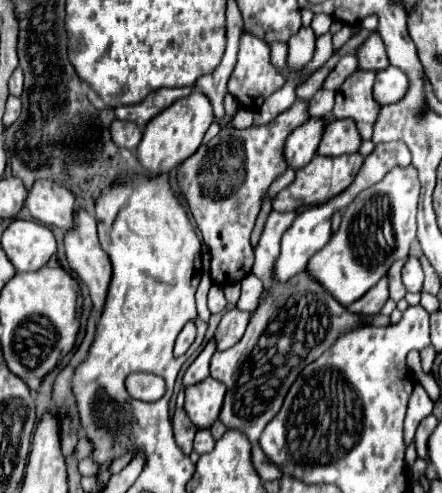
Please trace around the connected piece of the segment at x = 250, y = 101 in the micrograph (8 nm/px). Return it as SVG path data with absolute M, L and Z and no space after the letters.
M243 32L241 34L241 42L239 42L239 56L237 56L237 64L235 70L227 82L227 92L233 94L241 106L249 108L249 110L257 110L275 90L279 90L285 84L285 76L271 64L271 50L269 44L257 40L255 36Z

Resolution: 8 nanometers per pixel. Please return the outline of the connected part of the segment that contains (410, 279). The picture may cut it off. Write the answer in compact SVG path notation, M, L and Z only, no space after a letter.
M409 254L409 258L405 260L405 266L403 266L403 284L405 284L407 292L421 292L423 270L421 270L419 258L413 256L413 254Z

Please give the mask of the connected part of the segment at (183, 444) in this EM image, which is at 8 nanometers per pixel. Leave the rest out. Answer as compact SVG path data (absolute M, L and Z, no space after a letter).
M177 410L173 416L173 434L175 434L175 442L177 446L183 450L183 454L191 454L193 450L193 438L195 438L197 428L193 426L193 422L187 420L183 410Z

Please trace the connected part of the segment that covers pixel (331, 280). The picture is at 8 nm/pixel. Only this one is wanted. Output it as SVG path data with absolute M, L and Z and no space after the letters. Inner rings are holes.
M413 166L393 168L385 178L363 192L343 210L339 230L329 242L311 256L307 274L321 284L341 306L359 300L371 286L375 286L395 260L405 260L409 246L415 240L415 214L419 198L419 178Z

